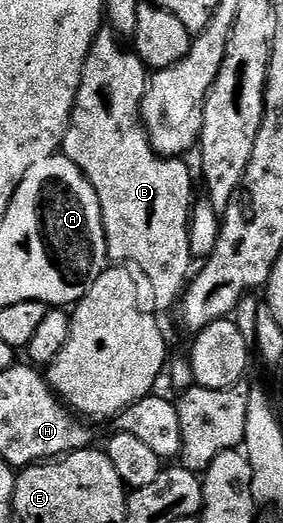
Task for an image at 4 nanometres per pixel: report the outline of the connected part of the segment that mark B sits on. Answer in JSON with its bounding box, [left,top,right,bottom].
[61,27,194,308]

